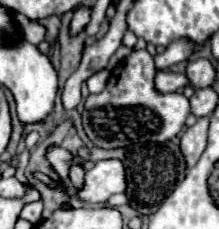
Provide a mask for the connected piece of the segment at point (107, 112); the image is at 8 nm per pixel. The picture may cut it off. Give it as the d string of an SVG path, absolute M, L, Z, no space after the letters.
M132 49L132 53L112 69L106 89L88 95L84 101L82 125L88 139L102 149L118 149L136 143L164 143L174 139L190 113L190 103L182 93L160 93L154 85L156 77L154 57L146 49Z

